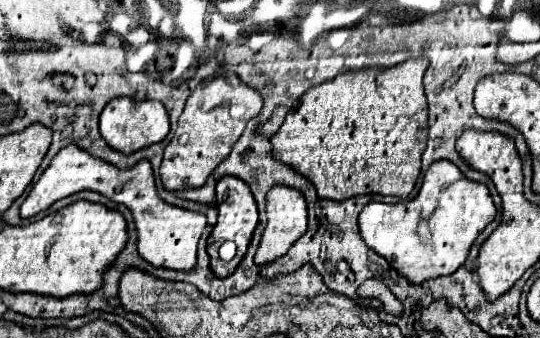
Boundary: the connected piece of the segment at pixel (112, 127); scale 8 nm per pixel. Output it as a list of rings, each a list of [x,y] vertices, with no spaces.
[[[113,98],[105,110],[101,112],[101,136],[105,138],[105,142],[121,152],[121,154],[133,154],[141,148],[147,148],[155,142],[161,142],[167,134],[169,134],[169,114],[165,110],[165,106],[157,100],[135,100],[135,98]]]

